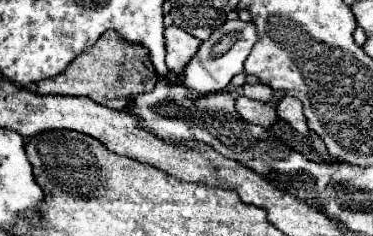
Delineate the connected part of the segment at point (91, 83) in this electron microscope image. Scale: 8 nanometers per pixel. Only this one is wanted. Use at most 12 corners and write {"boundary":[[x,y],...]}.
{"boundary":[[115,31],[37,93],[83,95],[111,109],[159,75],[143,45]]}

